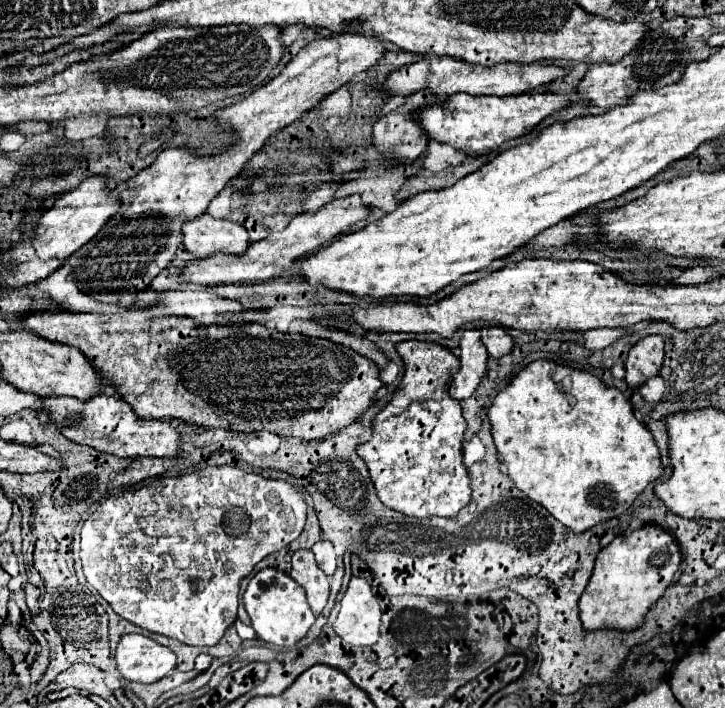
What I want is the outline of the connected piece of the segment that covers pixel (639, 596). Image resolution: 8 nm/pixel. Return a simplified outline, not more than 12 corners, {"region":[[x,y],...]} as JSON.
{"region":[[646,524],[600,550],[582,628],[636,630],[680,566]]}

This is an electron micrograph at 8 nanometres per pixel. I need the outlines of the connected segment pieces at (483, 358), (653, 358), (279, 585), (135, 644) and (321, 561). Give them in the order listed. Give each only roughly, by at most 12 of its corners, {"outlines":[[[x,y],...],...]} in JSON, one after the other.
{"outlines":[[[478,330],[460,342],[460,372],[450,396],[466,400],[486,374],[488,354]],[[646,336],[626,360],[626,384],[640,388],[660,374],[664,338]],[[264,568],[244,592],[256,636],[290,648],[316,620],[304,588]],[[126,634],[116,668],[150,684],[176,666],[176,654],[142,634]],[[330,542],[312,546],[316,562],[326,576],[336,572],[336,552]]]}

